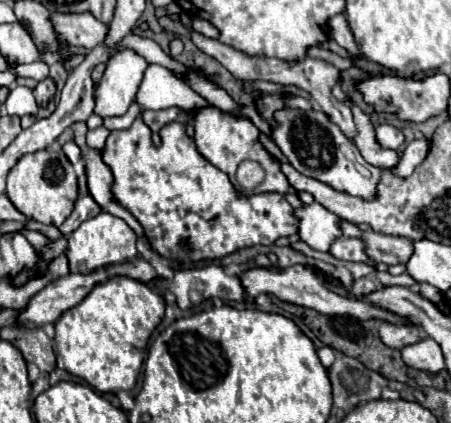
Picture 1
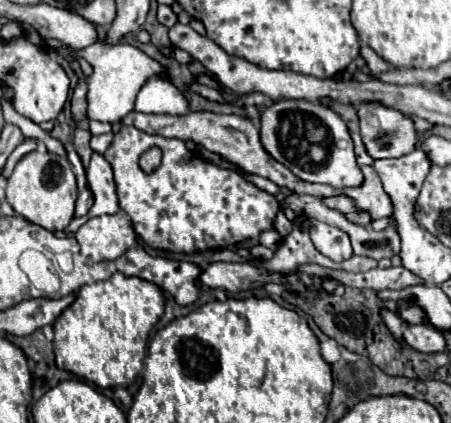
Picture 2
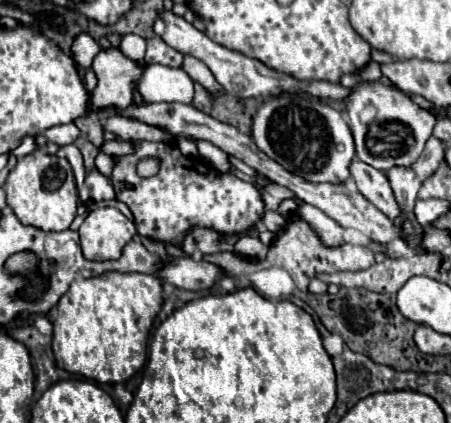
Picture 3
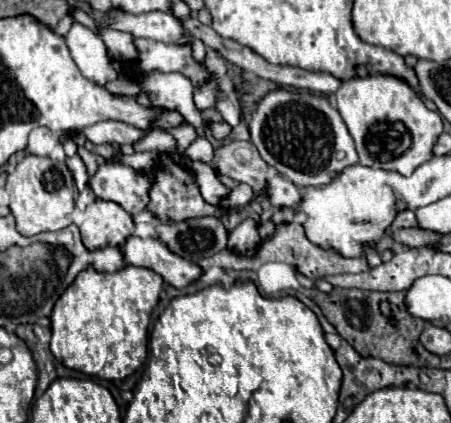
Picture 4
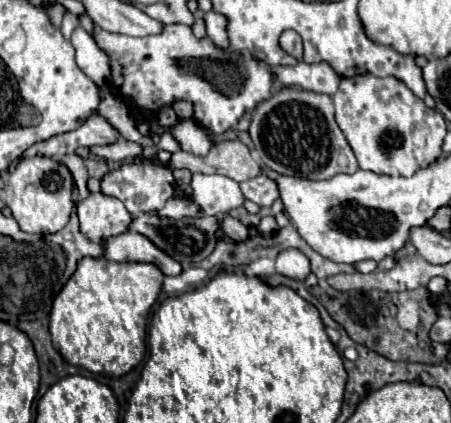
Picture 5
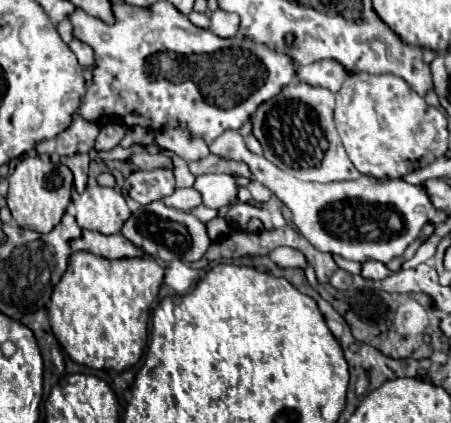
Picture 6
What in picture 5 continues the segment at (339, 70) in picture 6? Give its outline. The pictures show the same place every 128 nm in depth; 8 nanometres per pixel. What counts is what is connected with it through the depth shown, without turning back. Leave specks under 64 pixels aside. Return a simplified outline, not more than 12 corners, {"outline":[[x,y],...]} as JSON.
{"outline":[[298,62],[274,66],[272,72],[288,86],[330,96],[340,76],[330,64]]}

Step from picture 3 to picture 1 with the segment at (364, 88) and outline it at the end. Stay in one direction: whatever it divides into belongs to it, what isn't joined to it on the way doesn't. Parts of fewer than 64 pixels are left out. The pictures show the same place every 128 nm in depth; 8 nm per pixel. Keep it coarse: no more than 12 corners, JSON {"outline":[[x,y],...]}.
{"outline":[[388,122],[374,126],[382,148],[398,150],[404,132]]}

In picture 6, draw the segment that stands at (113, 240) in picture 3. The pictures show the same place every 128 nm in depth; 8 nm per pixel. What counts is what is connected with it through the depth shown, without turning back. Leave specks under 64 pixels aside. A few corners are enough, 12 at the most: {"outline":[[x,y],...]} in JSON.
{"outline":[[88,182],[74,206],[78,226],[118,234],[130,218],[122,192]]}

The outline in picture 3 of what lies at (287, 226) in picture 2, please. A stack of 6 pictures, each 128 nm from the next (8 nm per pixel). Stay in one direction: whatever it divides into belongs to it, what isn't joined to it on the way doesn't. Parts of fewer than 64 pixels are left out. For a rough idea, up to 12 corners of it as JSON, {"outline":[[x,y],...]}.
{"outline":[[265,211],[262,221],[275,234],[285,228],[286,219]]}

